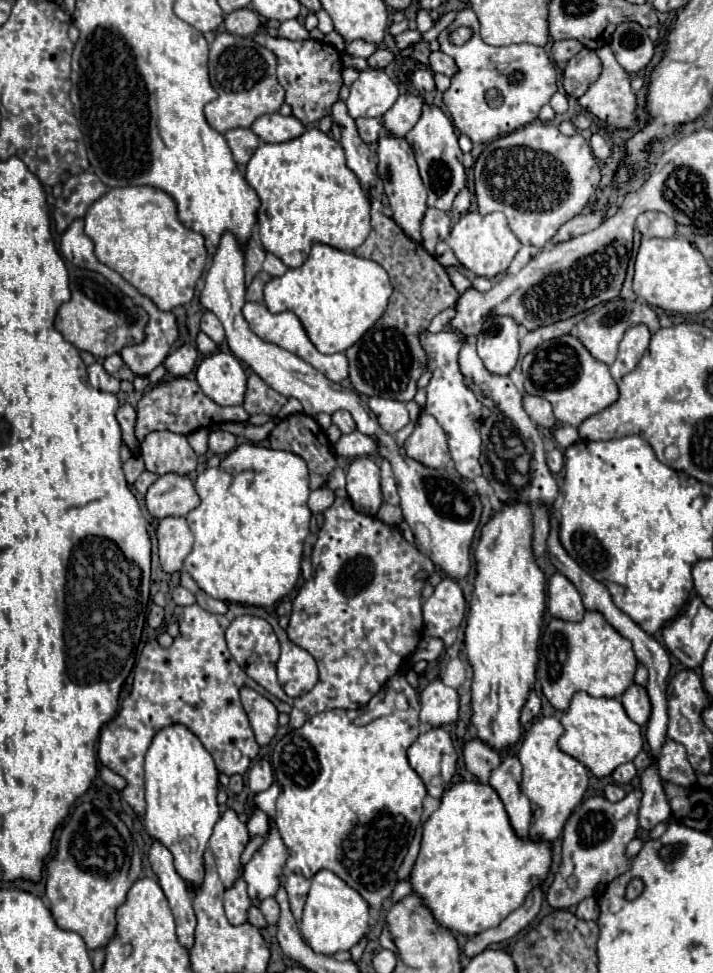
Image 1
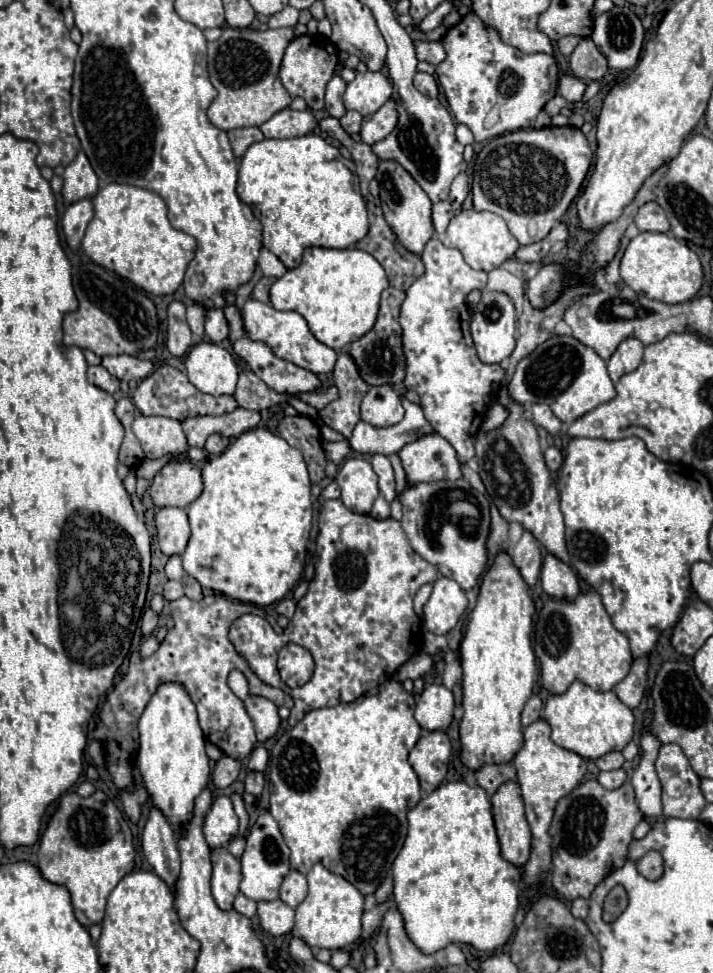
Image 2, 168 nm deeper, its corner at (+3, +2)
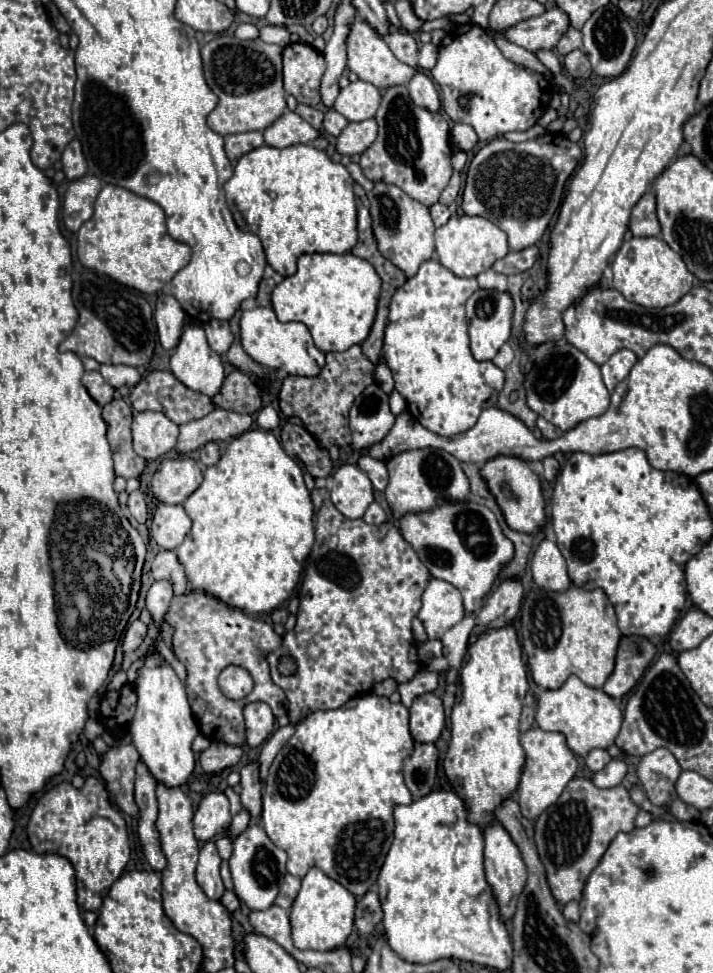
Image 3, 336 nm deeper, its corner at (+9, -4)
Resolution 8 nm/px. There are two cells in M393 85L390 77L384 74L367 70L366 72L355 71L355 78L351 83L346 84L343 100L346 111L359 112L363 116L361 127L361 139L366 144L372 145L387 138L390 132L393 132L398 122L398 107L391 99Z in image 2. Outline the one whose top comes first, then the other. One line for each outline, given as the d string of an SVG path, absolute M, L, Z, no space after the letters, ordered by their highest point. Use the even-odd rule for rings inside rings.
M355 71L353 81L346 84L344 106L346 111L359 112L363 117L370 116L391 99L391 93L393 85L390 77L385 77L380 71Z
M390 99L377 112L363 117L360 138L369 145L380 142L393 132L397 122L398 107L393 99Z

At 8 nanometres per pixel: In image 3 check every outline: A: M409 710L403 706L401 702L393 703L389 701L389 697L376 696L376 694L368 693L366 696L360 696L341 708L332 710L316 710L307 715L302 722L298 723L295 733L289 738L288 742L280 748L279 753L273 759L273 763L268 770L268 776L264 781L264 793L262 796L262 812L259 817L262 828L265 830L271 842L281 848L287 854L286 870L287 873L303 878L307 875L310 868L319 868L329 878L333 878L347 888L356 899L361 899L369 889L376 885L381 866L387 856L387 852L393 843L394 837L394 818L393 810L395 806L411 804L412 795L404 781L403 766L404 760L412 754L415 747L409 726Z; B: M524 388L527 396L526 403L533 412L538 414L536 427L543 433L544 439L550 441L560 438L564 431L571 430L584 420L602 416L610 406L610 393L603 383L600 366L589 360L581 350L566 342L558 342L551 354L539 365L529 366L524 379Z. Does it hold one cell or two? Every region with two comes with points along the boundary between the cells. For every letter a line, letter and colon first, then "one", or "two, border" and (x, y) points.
A: one
B: two, border (538, 417), (544, 417), (564, 430)

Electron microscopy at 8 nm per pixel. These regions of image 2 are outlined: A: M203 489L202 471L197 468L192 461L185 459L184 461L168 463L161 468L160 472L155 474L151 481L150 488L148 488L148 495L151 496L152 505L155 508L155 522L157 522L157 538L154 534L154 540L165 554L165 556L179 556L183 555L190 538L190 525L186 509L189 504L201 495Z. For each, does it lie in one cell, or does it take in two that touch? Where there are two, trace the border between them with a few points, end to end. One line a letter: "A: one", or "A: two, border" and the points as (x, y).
A: two, border (185, 509), (183, 507), (167, 505), (155, 510)

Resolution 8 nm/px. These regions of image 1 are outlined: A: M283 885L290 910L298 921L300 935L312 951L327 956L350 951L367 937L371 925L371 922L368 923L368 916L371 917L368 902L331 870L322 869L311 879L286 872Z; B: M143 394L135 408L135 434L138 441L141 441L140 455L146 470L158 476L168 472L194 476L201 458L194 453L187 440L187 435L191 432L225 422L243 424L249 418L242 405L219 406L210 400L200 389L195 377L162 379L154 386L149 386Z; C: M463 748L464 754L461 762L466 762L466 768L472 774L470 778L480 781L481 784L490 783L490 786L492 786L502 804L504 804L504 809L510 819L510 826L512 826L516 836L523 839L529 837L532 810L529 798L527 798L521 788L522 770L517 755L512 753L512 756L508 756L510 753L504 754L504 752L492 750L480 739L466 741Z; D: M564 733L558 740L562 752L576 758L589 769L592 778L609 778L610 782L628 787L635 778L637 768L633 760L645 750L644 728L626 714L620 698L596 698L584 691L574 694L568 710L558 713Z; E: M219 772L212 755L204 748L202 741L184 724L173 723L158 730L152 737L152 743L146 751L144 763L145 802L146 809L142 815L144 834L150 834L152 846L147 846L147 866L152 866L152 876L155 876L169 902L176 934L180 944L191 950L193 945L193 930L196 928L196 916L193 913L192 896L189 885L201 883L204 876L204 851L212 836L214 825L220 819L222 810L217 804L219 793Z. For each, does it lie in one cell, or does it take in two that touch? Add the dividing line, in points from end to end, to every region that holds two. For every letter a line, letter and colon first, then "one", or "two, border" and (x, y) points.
A: two, border (311, 879), (305, 900), (299, 921)
B: two, border (186, 435), (169, 429), (156, 429), (148, 432), (140, 440)
C: two, border (504, 754), (499, 764), (490, 773), (489, 782)
D: two, border (632, 761), (620, 763), (608, 775), (609, 777)
E: two, border (150, 840), (158, 838), (167, 847), (173, 857), (173, 864), (177, 873), (188, 885)

